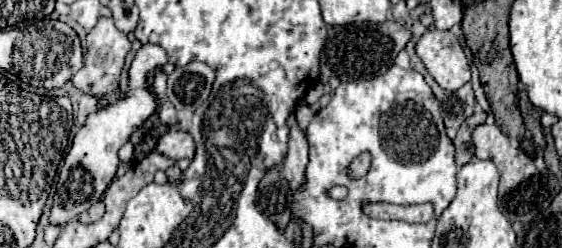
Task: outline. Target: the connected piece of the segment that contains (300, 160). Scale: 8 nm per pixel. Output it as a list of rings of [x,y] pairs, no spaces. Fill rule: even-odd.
[[[289,113],[287,117],[287,125],[289,125],[289,151],[287,151],[287,157],[281,165],[281,171],[285,175],[285,179],[289,181],[291,189],[299,189],[303,185],[303,175],[305,175],[305,165],[309,161],[309,155],[307,155],[307,141],[305,141],[305,135],[301,131],[301,127],[297,125],[297,119],[295,119],[295,113]]]

